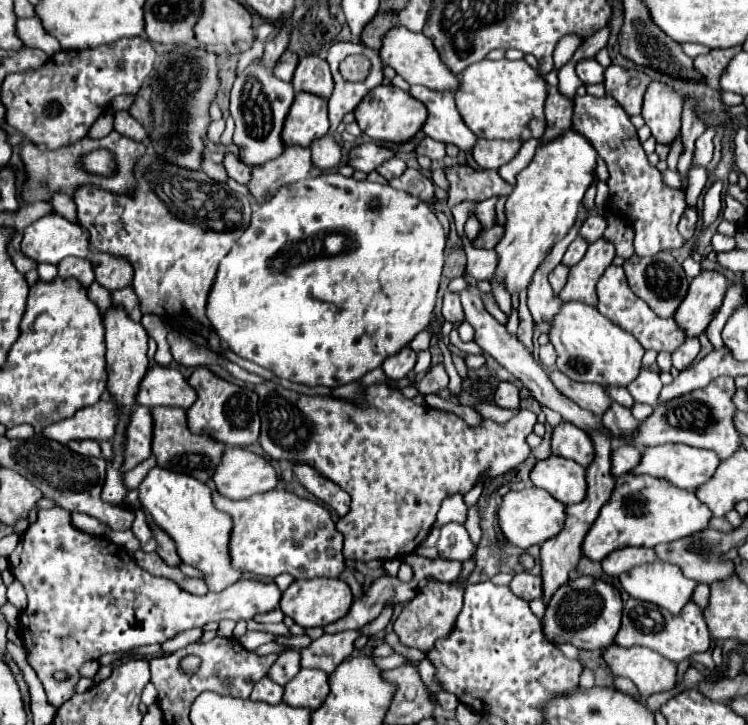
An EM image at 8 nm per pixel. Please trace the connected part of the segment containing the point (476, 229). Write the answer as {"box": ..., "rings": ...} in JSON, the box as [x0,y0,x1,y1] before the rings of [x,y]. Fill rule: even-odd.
{"box":[466,215,482,241],"rings":[[[470,215],[468,221],[466,221],[466,237],[468,237],[470,241],[474,241],[474,239],[480,235],[480,231],[482,231],[480,221],[478,221],[474,215]]]}

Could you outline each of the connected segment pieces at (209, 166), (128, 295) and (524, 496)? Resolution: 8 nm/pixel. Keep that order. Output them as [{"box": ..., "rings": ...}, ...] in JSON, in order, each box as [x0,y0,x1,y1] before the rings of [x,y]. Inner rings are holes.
[{"box":[202,155,228,182],"rings":[[[204,155],[204,159],[202,162],[203,171],[214,181],[222,181],[227,182],[228,175],[222,164],[216,164]]]},{"box":[112,287,142,321],"rings":[[[132,287],[114,291],[114,293],[112,293],[112,299],[114,299],[114,301],[122,301],[122,307],[130,313],[130,317],[134,317],[134,321],[140,321],[140,319],[142,319],[142,313],[140,313],[140,299],[138,299],[138,295],[134,293]]]},{"box":[496,487,564,549],"rings":[[[526,487],[522,491],[506,493],[498,505],[496,517],[498,517],[498,527],[504,535],[504,539],[516,547],[528,549],[532,545],[544,543],[546,539],[560,533],[560,529],[564,525],[564,505],[560,501],[556,501],[544,489]]]}]

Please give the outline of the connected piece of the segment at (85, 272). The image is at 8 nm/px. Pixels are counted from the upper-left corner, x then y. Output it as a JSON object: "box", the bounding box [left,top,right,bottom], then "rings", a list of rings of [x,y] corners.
{"box":[58,257,94,287],"rings":[[[66,257],[58,263],[58,277],[74,277],[82,287],[88,287],[94,281],[94,269],[90,269],[88,259]]]}

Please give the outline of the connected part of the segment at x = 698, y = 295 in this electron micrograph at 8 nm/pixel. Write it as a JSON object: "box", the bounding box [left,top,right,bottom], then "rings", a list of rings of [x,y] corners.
{"box":[676,271,728,337],"rings":[[[702,271],[692,279],[688,295],[676,311],[676,321],[688,337],[700,335],[718,313],[728,289],[728,279],[720,271]]]}

